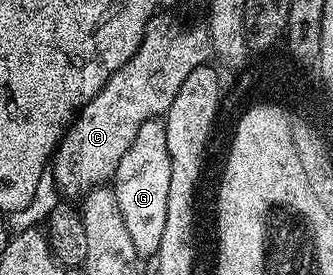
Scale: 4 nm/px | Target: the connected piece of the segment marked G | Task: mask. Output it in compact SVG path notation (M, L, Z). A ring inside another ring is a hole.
M153 118L140 124L132 148L124 152L124 160L116 168L112 189L119 205L124 225L139 256L157 255L160 240L164 237L164 220L168 213L168 183L172 180L172 160L168 156L166 123L162 118Z

